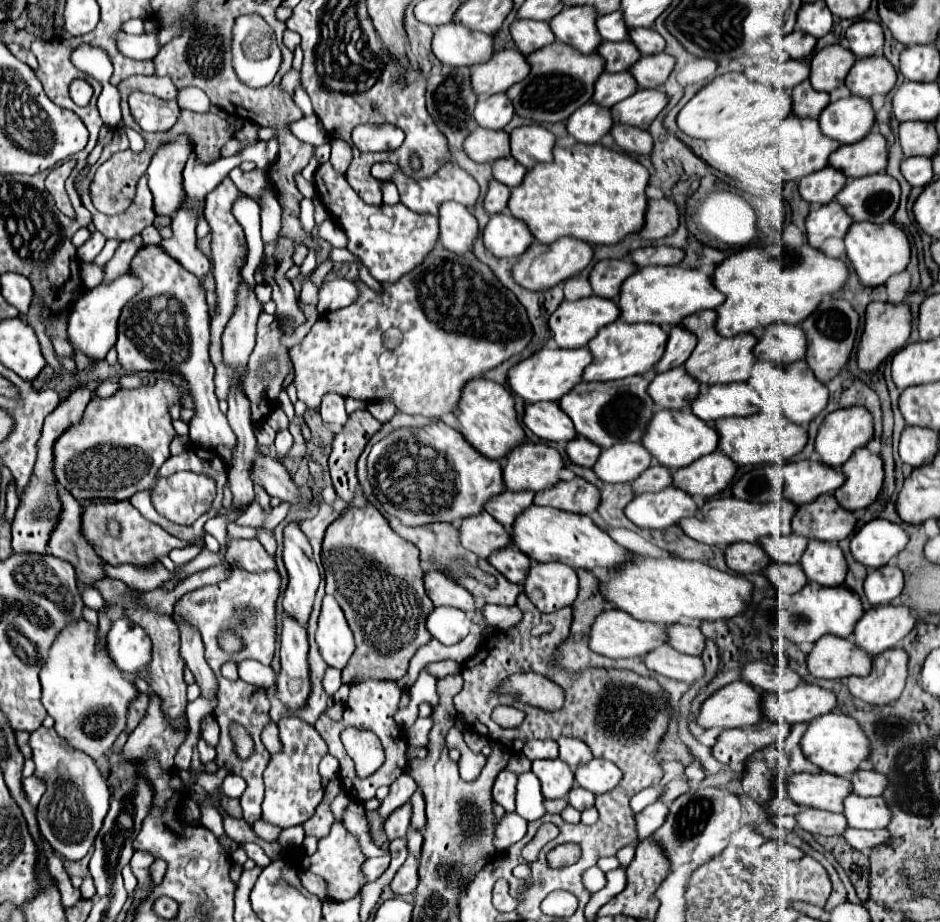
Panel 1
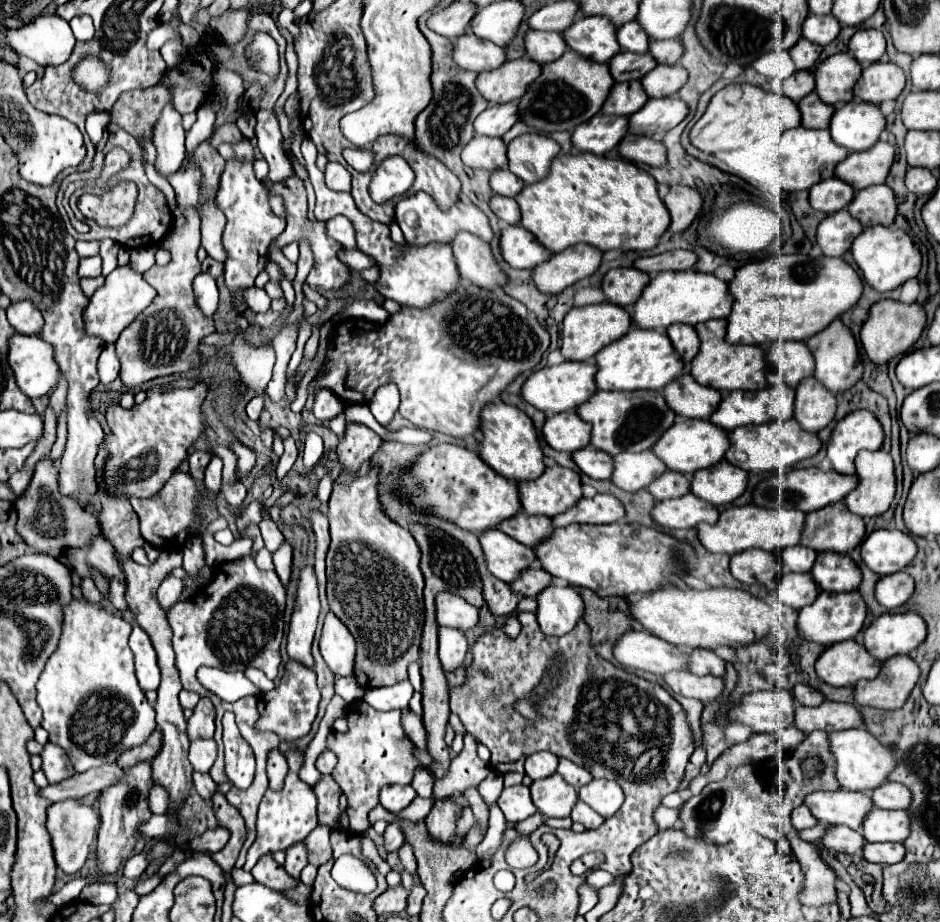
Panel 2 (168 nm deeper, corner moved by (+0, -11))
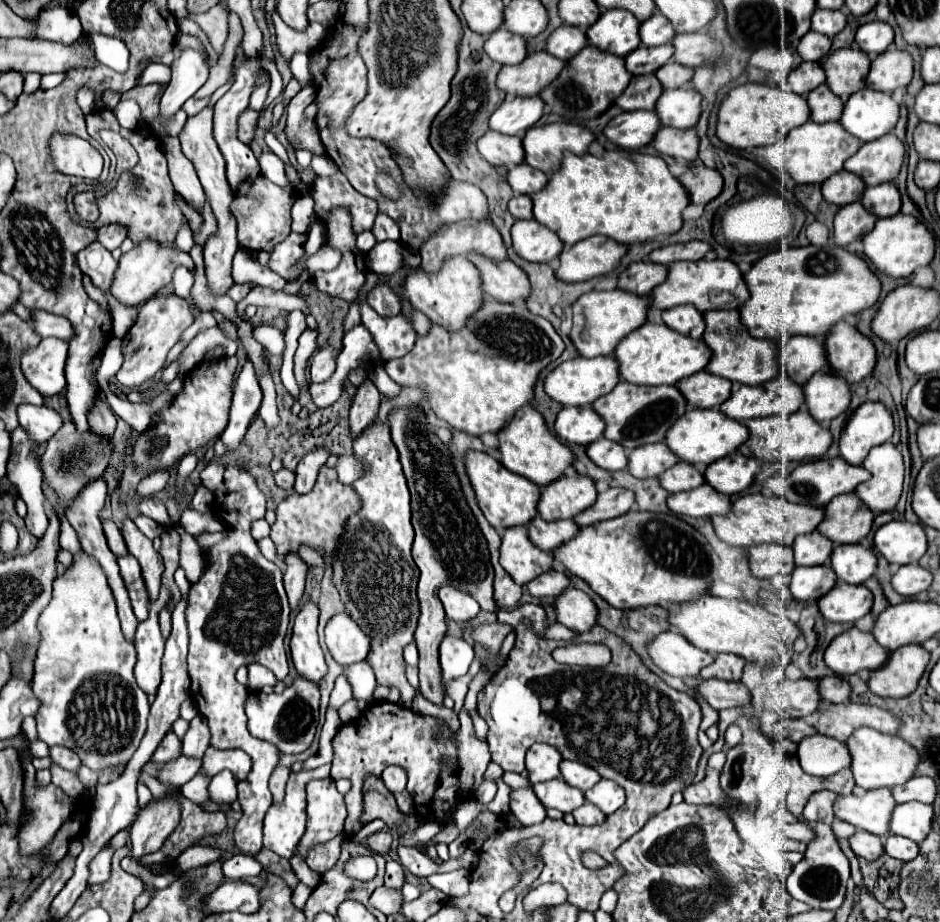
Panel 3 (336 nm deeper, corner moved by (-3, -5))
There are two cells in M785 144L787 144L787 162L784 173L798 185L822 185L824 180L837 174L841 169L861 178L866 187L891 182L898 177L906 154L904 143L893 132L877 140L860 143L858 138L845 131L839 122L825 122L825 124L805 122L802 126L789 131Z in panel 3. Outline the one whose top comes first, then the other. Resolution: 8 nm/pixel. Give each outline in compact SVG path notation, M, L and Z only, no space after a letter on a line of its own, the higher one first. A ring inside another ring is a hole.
M805 122L802 126L789 131L785 144L787 144L787 162L784 173L798 185L822 185L824 180L844 169L845 160L857 153L862 145L860 140L845 131L839 122L825 122L825 124Z
M893 132L882 138L862 143L855 153L844 162L844 169L865 182L866 187L894 181L901 170L904 143Z

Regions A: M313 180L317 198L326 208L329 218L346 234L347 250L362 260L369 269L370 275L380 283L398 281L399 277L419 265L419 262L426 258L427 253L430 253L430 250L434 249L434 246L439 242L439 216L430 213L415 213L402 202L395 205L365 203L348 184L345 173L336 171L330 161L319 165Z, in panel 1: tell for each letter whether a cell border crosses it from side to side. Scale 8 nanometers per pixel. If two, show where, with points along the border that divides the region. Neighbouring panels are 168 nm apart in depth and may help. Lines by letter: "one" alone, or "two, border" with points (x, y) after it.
A: one

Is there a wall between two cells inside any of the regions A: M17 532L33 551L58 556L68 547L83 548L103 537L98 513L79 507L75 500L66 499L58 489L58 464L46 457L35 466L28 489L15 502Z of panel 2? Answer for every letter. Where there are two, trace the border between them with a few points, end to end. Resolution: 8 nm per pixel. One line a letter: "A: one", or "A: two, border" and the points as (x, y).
A: one

